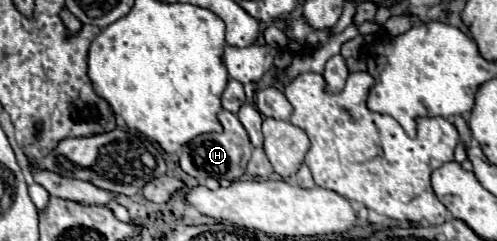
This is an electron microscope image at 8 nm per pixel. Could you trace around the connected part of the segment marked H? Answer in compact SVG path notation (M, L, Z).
M222 110L218 114L222 126L224 126L224 132L222 134L202 134L202 136L196 136L192 142L188 142L182 152L180 152L180 168L194 176L196 180L206 180L206 178L216 178L216 180L240 180L244 176L244 166L242 166L242 158L246 152L252 150L250 146L250 140L248 140L248 134L244 132L244 126L240 124L240 120L236 118L236 114L228 112L228 110Z

